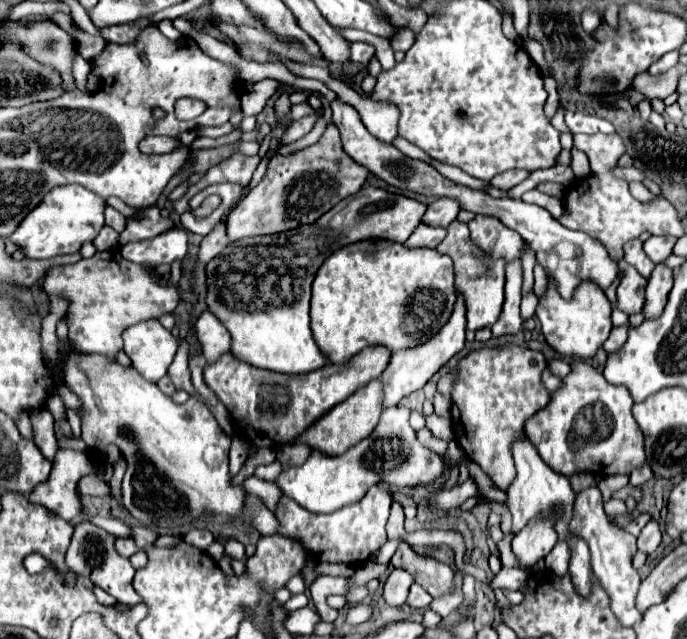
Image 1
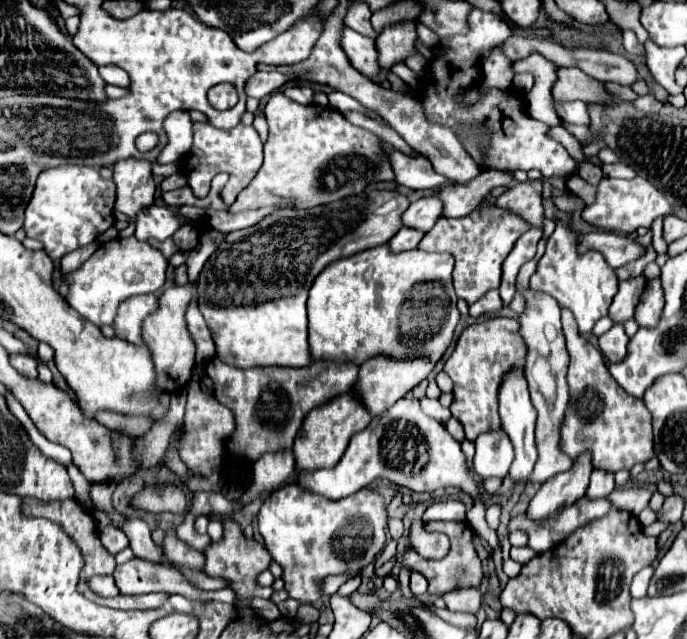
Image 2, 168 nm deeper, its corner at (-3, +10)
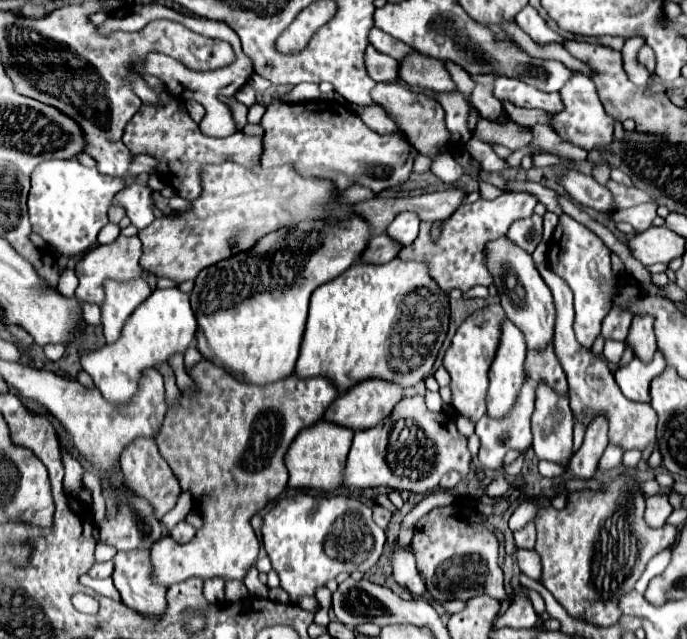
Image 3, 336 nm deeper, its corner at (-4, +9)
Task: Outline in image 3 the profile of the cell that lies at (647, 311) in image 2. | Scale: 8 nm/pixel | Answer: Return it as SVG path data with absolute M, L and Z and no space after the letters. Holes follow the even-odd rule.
M635 315L631 329L629 329L629 345L633 347L635 355L649 361L657 349L655 343L655 331L653 331L653 319L651 315Z

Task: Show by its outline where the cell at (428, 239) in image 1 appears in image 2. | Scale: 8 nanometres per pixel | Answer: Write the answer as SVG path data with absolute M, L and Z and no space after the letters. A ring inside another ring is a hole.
M402 228L398 230L390 240L388 246L392 252L406 252L406 250L414 250L418 246L418 242L422 240L422 232L420 230L410 230L410 228Z

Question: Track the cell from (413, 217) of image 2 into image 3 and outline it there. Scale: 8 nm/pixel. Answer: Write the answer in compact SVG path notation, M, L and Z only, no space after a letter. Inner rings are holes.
M405 211L391 221L391 225L387 227L387 235L391 235L401 245L411 245L419 235L419 225L419 215L413 215L413 211Z

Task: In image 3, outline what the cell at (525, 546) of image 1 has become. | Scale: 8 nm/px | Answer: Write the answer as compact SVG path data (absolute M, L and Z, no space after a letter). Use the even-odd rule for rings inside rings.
M597 417L585 431L585 441L581 449L571 457L567 473L577 479L591 479L597 471L597 463L609 445L607 441L607 419Z

